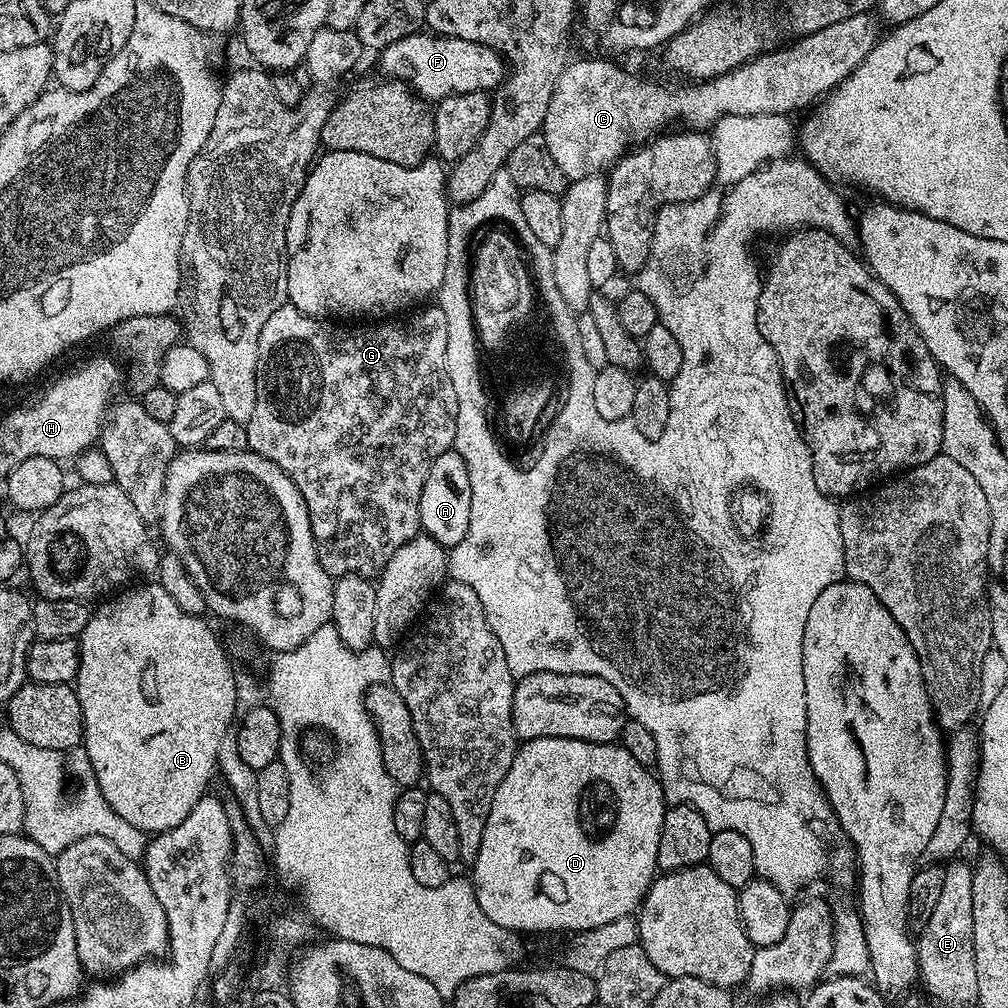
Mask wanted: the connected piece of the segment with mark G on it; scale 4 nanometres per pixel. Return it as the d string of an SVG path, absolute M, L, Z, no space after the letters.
M283 304L262 326L259 342L260 366L256 386L256 405L252 419L248 421L248 448L259 452L268 460L273 460L298 486L308 507L308 517L312 523L312 533L316 539L318 562L330 577L337 578L348 573L372 578L383 572L386 562L406 542L413 540L421 531L420 499L430 474L430 466L438 454L449 451L456 442L456 419L458 418L458 398L454 398L454 382L446 370L446 314L439 306L421 307L421 312L413 311L403 318L388 318L383 322L364 322L361 328L339 328L339 323L324 318L307 316L292 304Z

